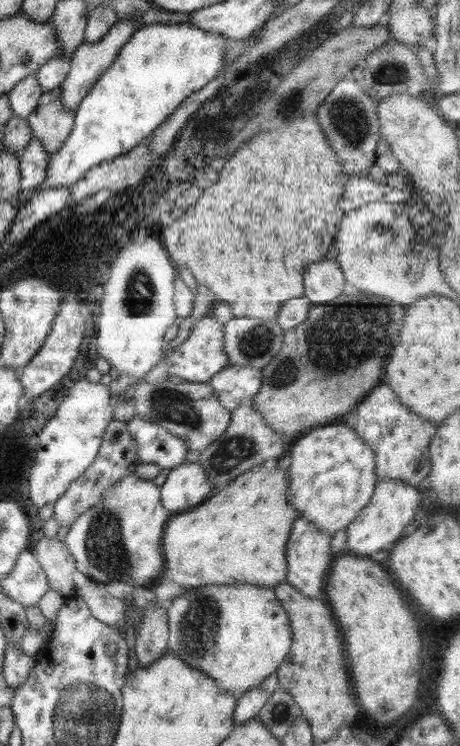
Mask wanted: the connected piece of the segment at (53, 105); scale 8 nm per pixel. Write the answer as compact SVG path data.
M56 87L42 93L42 96L38 99L38 106L26 119L28 119L30 127L32 127L32 136L40 139L48 154L53 155L58 152L58 149L70 136L70 132L74 128L74 116L76 116L76 110L66 109L66 105L62 103L62 87Z

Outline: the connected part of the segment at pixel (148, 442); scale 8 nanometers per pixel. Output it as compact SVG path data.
M140 416L127 422L128 432L136 442L138 458L142 464L156 464L161 469L176 468L185 462L188 444L166 428Z

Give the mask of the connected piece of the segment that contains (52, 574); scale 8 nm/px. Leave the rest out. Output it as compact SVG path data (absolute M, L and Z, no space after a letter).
M56 536L43 537L31 549L41 564L51 589L65 598L74 596L72 572L77 570L78 565L70 554L70 550L66 548L65 542Z

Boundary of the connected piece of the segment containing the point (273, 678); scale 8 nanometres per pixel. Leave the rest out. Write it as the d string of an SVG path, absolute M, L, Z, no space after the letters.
M274 673L270 674L265 680L262 680L258 686L246 692L239 699L236 708L234 708L235 726L254 719L276 690L279 690L279 679L277 674Z

